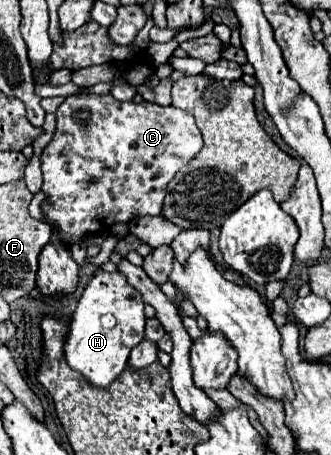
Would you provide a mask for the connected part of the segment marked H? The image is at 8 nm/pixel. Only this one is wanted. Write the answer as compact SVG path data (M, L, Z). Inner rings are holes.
M120 271L96 273L86 285L72 315L70 333L64 345L68 365L80 371L92 385L108 387L124 371L132 347L144 339L144 323L142 295L126 281L126 277ZM112 317L116 319L114 327Z

